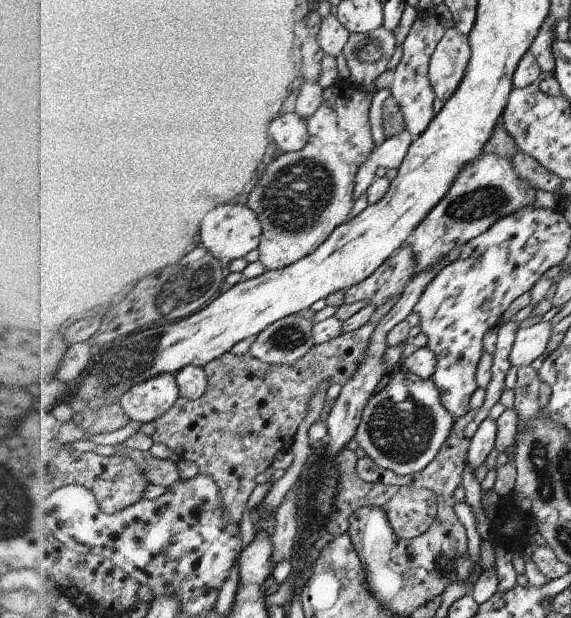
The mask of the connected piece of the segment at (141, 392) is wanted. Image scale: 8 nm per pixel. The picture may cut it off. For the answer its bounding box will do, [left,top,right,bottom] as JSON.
[119,374,181,424]

